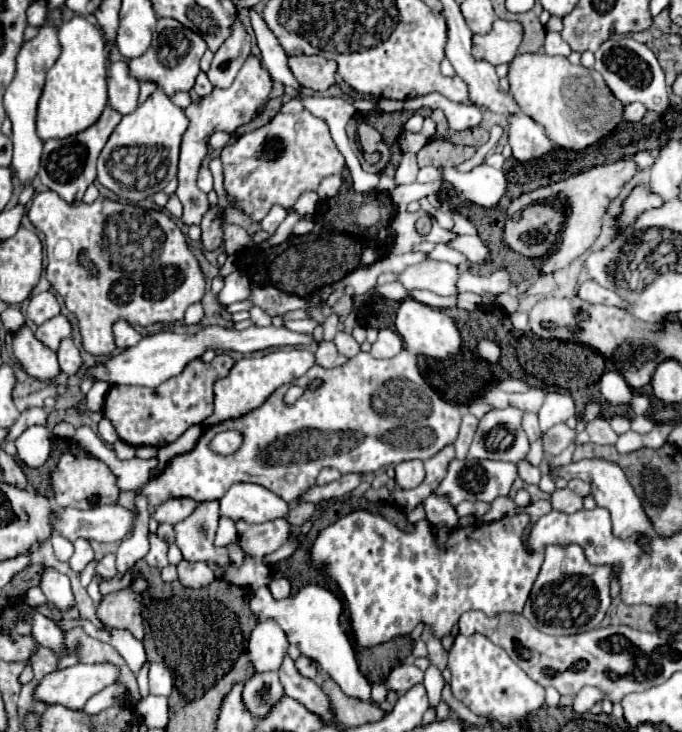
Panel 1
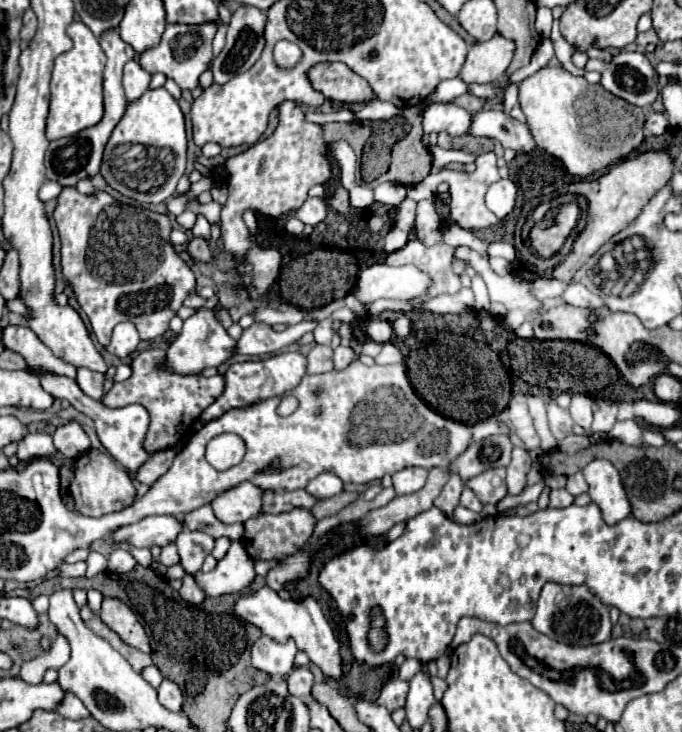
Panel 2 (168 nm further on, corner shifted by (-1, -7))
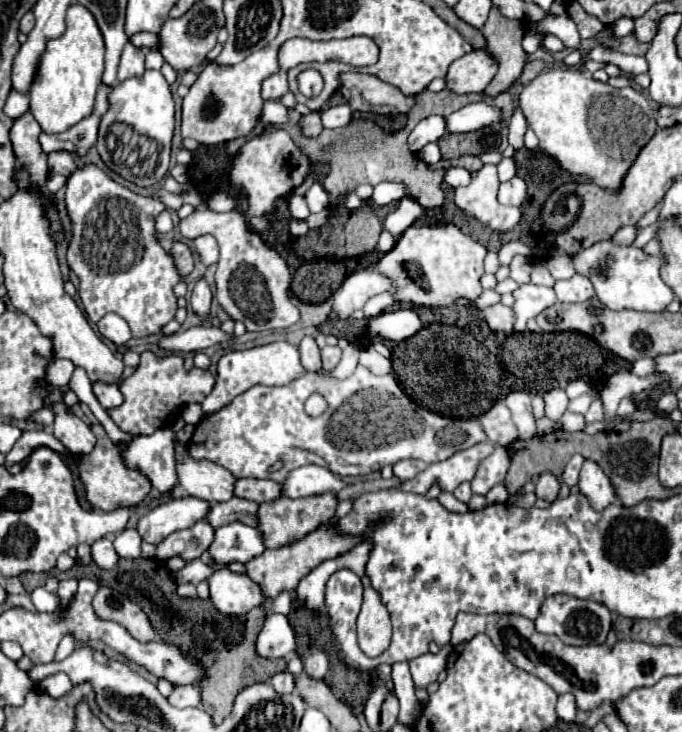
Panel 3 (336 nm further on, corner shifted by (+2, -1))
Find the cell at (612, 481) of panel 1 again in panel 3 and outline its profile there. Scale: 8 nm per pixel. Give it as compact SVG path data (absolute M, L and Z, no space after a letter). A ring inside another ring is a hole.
M587 459L583 463L577 485L579 485L581 493L589 499L589 505L595 511L601 511L601 509L609 507L615 501L615 491L613 491L613 485L611 485L609 477L601 471L601 467L595 461Z

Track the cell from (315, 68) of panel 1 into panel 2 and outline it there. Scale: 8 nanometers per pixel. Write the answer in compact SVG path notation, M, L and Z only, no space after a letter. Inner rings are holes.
M318 63L308 71L312 87L326 99L340 103L372 101L372 89L344 63Z

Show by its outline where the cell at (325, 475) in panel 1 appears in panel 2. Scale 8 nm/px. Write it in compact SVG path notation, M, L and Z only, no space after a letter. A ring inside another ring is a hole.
M320 473L316 479L312 479L308 483L306 491L320 497L320 499L328 499L328 497L334 497L342 491L342 481L334 473Z

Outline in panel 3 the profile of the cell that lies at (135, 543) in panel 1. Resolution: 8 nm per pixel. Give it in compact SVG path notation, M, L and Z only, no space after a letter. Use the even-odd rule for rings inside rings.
M101 537L91 545L91 555L93 555L93 561L103 569L111 569L119 561L119 555L115 553L113 543L107 537Z

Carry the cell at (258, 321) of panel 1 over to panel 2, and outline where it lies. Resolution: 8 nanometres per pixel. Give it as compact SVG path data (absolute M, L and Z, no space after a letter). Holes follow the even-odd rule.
M300 321L296 325L290 325L284 331L276 331L274 327L266 323L254 323L248 329L244 329L242 337L238 339L238 353L242 355L262 355L262 353L274 353L290 343L296 343L304 333L314 331L318 321Z

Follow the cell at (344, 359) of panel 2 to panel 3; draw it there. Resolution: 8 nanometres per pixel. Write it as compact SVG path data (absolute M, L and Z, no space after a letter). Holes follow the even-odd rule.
M325 347L325 349L321 349L321 361L323 361L323 371L331 371L331 369L335 369L337 367L337 363L339 363L339 359L341 359L341 349L339 347Z

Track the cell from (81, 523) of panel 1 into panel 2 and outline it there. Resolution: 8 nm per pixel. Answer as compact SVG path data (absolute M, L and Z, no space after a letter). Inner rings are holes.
M170 515L160 517L144 517L132 525L118 527L110 533L114 543L128 543L132 547L152 547L152 545L168 545L176 539L176 535L184 529L180 519Z

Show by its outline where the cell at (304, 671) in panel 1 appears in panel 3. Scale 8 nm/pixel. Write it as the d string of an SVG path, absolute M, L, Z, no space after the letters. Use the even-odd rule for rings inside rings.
M281 671L281 673L277 673L273 679L271 679L271 685L273 685L273 689L277 691L277 693L291 693L293 689L295 689L295 685L293 685L293 681L295 681L295 677L289 673L289 671Z

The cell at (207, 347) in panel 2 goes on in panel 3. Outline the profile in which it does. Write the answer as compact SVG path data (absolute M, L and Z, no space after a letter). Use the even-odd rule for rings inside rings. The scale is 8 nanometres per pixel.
M201 277L195 287L193 287L193 293L191 293L191 299L189 299L189 305L193 307L195 313L199 313L201 317L207 317L209 315L209 307L211 307L211 289L209 289L209 283L205 277Z

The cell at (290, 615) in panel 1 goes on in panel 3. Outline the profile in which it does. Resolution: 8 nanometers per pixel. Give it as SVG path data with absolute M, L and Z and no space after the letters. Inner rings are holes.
M229 569L213 571L207 577L207 583L211 601L223 615L245 615L257 605L267 605L265 597L257 593L257 585L241 573L233 573Z

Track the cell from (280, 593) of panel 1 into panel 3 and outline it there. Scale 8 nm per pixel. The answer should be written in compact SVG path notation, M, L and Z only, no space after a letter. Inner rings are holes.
M289 591L279 593L279 595L273 599L273 603L271 603L271 611L273 611L273 613L283 613L283 615L287 615L289 609L291 609L291 601L293 601L293 597L291 597Z

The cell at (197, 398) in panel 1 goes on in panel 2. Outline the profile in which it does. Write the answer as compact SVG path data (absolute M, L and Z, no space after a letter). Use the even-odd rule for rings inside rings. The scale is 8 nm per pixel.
M162 349L142 351L130 363L132 375L122 383L114 383L112 389L102 397L102 405L108 409L120 409L138 403L148 411L150 425L144 437L144 449L150 453L178 445L178 441L186 435L186 431L194 425L194 421L198 421L200 413L208 405L212 405L224 391L224 375L214 375L214 377L172 375L164 369L158 369L162 357L164 357Z

